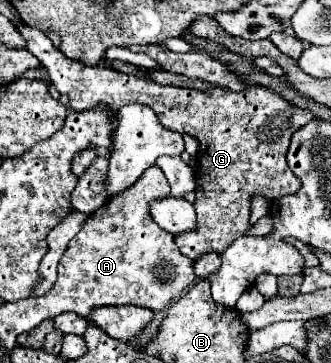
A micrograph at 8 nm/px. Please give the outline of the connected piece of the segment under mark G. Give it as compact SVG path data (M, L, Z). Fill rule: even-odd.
M27 24L17 26L17 30L27 40L25 48L35 54L47 70L55 88L69 96L71 110L87 110L99 102L107 104L113 112L129 102L149 104L165 128L179 130L181 134L199 140L195 168L197 228L175 236L175 242L185 256L197 260L205 252L221 254L233 240L249 232L249 200L253 194L263 194L267 200L274 201L301 188L301 182L289 170L285 156L291 134L315 116L309 110L293 106L277 92L263 86L247 86L241 92L219 86L209 90L161 86L149 78L117 72L111 66L85 66L71 60L53 46L45 32L29 28Z

